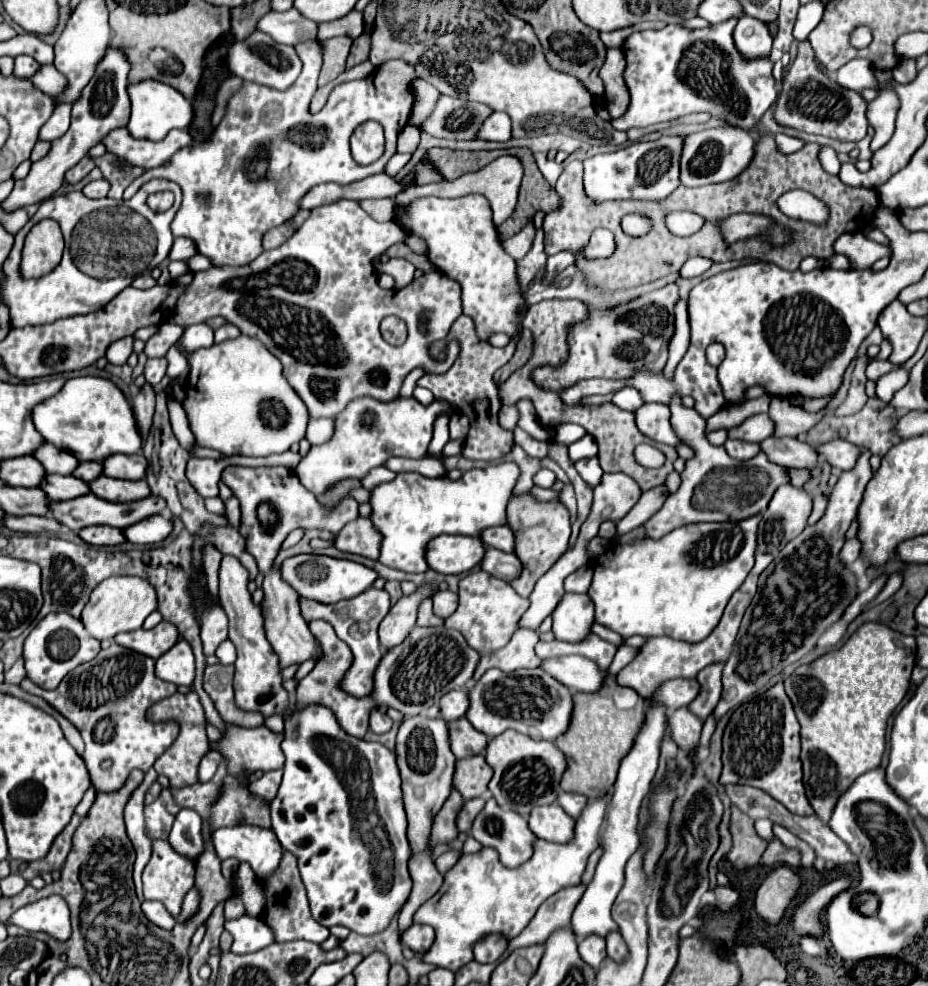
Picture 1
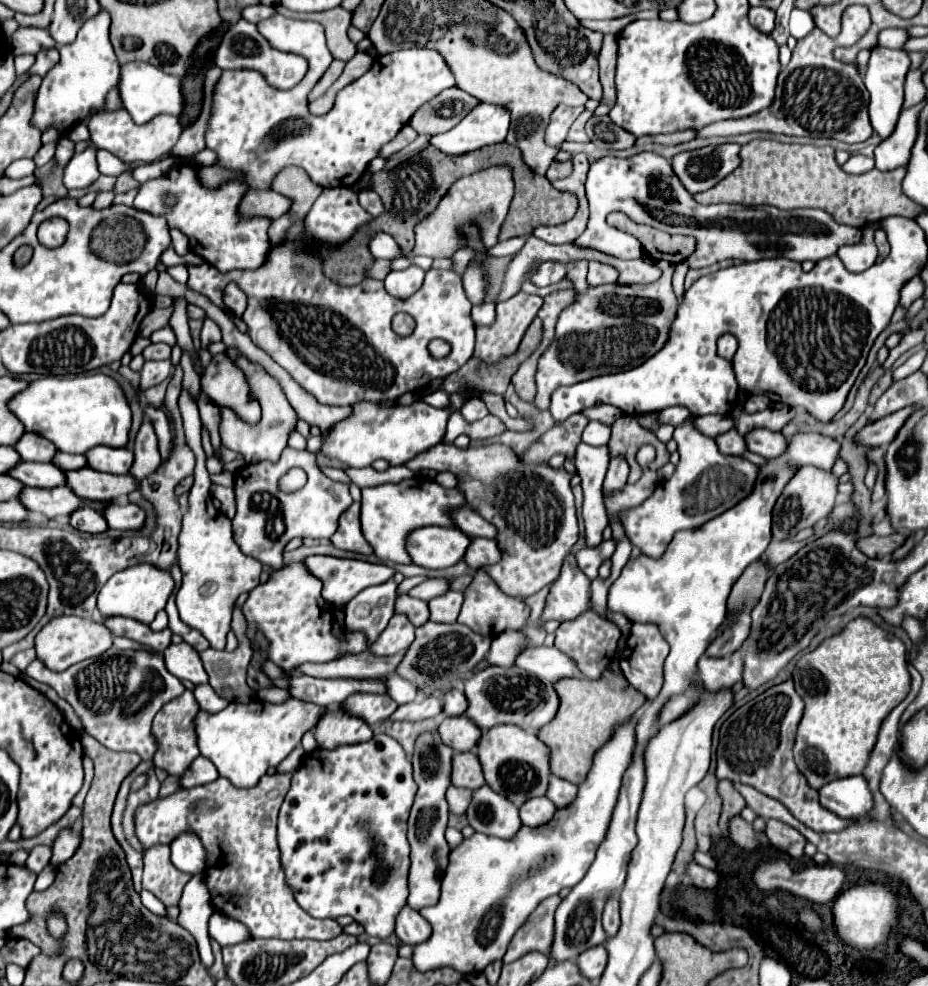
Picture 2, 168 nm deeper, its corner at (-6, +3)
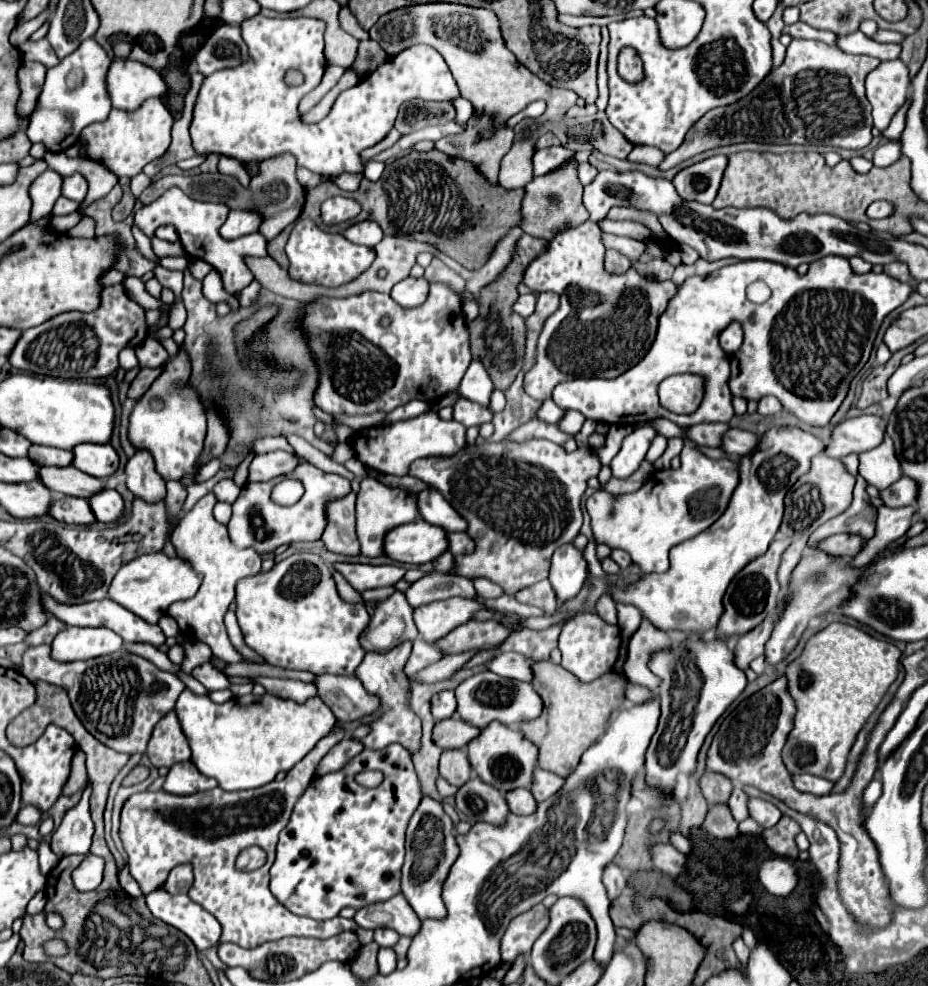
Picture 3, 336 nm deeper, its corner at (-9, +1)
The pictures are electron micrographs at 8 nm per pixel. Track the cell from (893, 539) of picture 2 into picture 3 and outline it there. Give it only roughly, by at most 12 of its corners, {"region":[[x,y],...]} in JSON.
{"region":[[831,535],[815,545],[817,551],[853,557],[865,541],[857,535]]}

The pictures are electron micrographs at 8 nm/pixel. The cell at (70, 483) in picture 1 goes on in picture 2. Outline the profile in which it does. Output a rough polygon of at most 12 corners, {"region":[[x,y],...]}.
{"region":[[20,463],[8,475],[28,487],[66,485],[52,463]]}

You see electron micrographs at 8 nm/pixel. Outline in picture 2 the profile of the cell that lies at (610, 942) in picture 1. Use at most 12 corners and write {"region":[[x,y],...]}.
{"region":[[608,899],[602,923],[608,937],[620,929],[618,899]]}

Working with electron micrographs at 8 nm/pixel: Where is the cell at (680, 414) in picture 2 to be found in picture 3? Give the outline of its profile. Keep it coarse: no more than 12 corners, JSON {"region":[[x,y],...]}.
{"region":[[639,427],[623,439],[610,463],[613,477],[627,479],[639,469],[653,427]]}

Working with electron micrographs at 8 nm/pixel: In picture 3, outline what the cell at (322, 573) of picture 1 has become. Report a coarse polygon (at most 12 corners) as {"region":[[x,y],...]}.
{"region":[[335,563],[353,589],[393,587],[405,569],[397,565]]}

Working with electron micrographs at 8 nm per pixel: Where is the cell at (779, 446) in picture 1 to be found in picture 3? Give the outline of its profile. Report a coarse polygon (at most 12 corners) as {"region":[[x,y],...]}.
{"region":[[729,429],[721,449],[729,455],[747,455],[759,443],[751,431]]}

